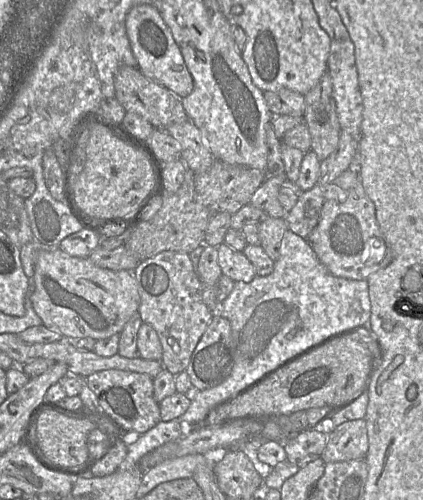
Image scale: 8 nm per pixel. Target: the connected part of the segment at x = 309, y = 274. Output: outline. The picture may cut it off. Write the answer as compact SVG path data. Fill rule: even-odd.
M287 229L282 239L280 256L274 262L272 273L267 276L256 275L249 283L235 282L232 292L219 302L218 311L215 313L230 322L234 342L234 363L231 372L220 384L205 390L194 390L192 387L191 391L185 394L191 400L190 406L180 417L186 426L201 425L217 405L236 397L256 382L264 380L265 376L278 365L306 348L334 334L368 326L371 303L366 280L332 275L320 262L308 241Z

